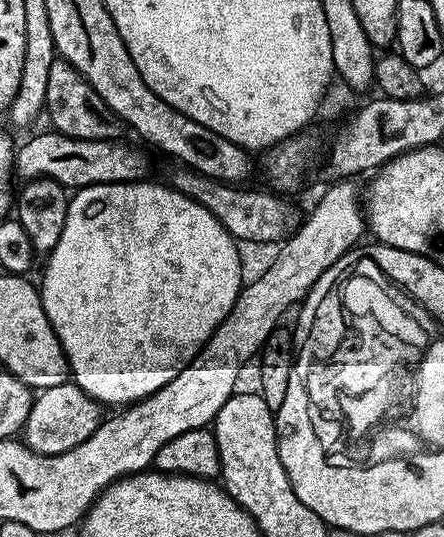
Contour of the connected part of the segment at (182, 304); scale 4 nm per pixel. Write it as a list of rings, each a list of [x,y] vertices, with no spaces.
[[[131,182],[128,184],[93,184],[87,188],[79,188],[69,197],[67,218],[64,228],[60,233],[56,246],[45,257],[46,273],[40,283],[40,303],[48,314],[48,322],[52,322],[52,330],[64,350],[66,360],[70,363],[70,376],[73,383],[84,390],[91,398],[103,406],[129,406],[138,401],[156,394],[184,366],[188,366],[200,354],[200,350],[212,338],[212,334],[224,322],[224,318],[232,310],[239,292],[242,291],[240,254],[237,253],[238,245],[234,237],[224,230],[224,226],[212,213],[200,206],[190,196],[185,196],[173,186],[165,188],[162,184],[151,182]]]

